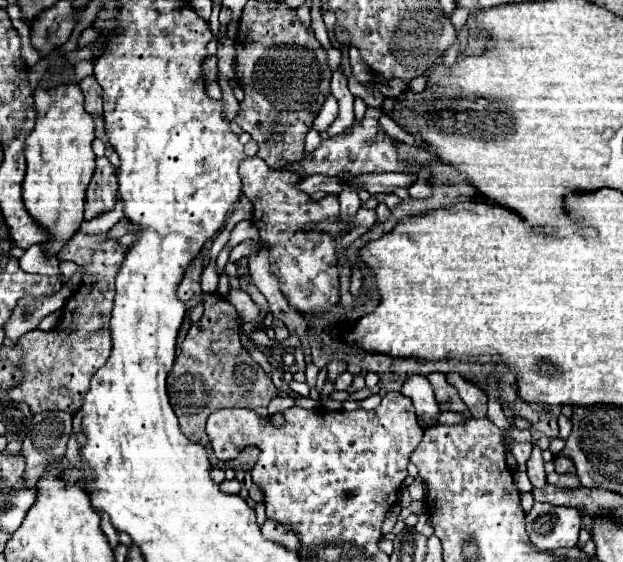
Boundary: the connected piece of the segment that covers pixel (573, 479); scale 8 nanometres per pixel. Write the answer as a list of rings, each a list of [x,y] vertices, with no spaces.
[[[547,474],[547,482],[553,484],[553,486],[559,486],[559,488],[565,488],[565,490],[571,490],[571,488],[579,488],[581,482],[575,474]]]

